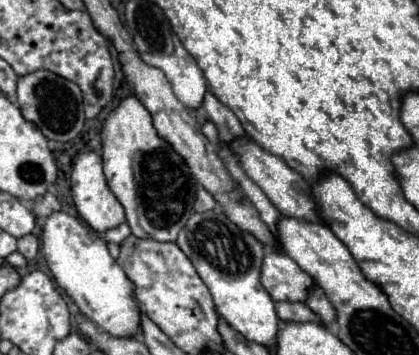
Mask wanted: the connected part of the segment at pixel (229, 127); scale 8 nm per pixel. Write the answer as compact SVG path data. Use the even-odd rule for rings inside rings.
M208 90L206 96L204 96L202 108L206 110L208 118L216 124L218 134L220 134L220 140L222 140L224 144L230 144L230 142L232 142L234 138L238 138L238 136L244 136L244 128L240 126L240 122L238 122L238 118L234 116L234 112L232 112L228 106L224 106L210 90Z

